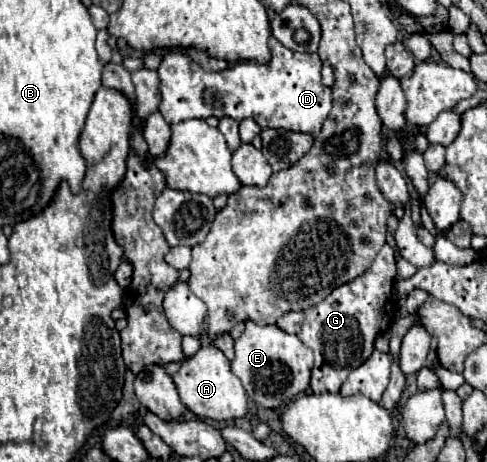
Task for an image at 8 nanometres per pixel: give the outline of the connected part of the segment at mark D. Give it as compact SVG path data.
M275 36L269 38L271 60L267 64L239 62L223 72L205 72L181 52L169 52L159 64L159 112L165 122L175 124L189 118L253 118L261 128L285 128L317 136L333 104L331 88L321 82L319 56L299 54L285 48Z

